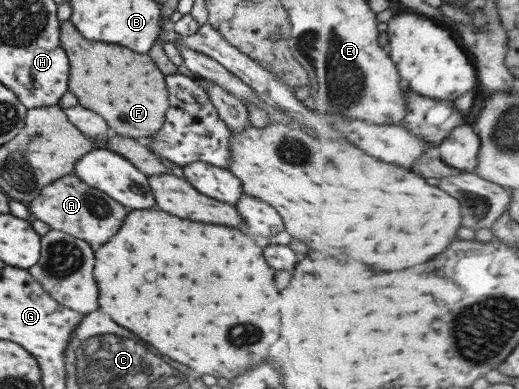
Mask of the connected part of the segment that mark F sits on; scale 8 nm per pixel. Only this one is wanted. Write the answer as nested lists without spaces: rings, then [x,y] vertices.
[[[64,21],[59,32],[61,45],[69,58],[69,87],[68,90],[76,96],[79,104],[94,110],[96,114],[102,114],[106,118],[108,126],[123,137],[138,139],[149,137],[157,133],[164,124],[166,111],[169,107],[169,93],[165,83],[165,75],[156,68],[156,64],[150,60],[148,54],[136,54],[132,50],[126,50],[127,46],[110,45],[106,46],[103,42],[86,42],[82,34],[73,25],[73,22]]]

